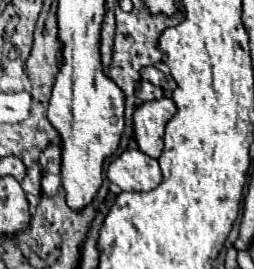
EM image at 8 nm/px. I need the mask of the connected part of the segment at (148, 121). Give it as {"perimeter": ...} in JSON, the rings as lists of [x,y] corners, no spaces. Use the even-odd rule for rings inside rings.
{"perimeter":[[[167,97],[141,103],[135,109],[133,137],[139,145],[139,151],[155,159],[161,155],[161,149],[163,149],[161,137],[163,137],[169,117],[173,117],[173,101]]]}

